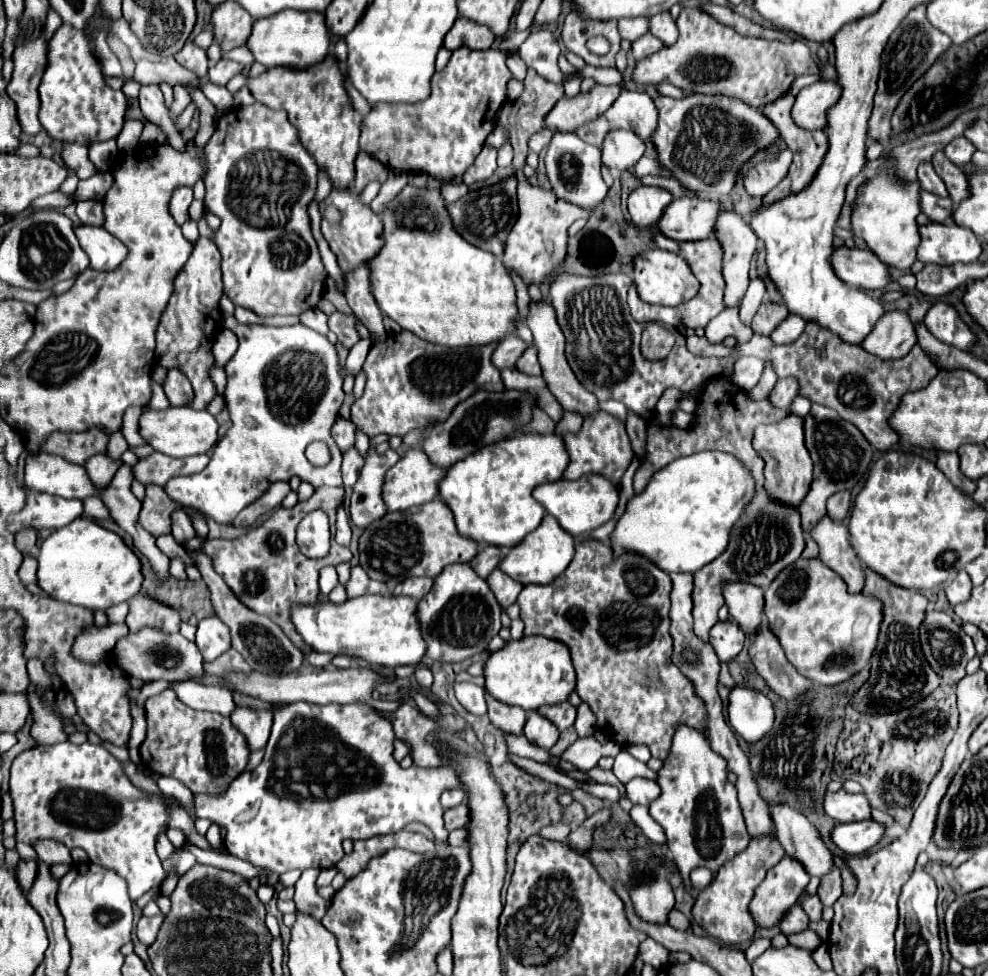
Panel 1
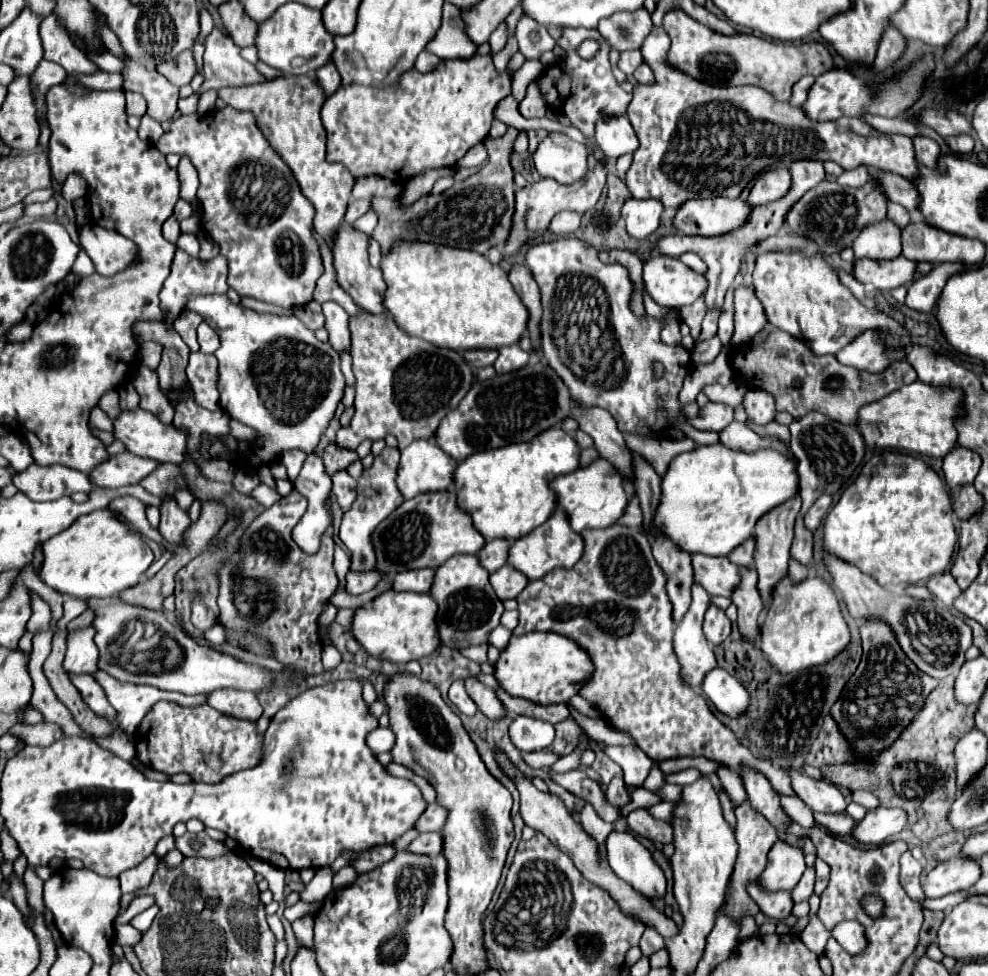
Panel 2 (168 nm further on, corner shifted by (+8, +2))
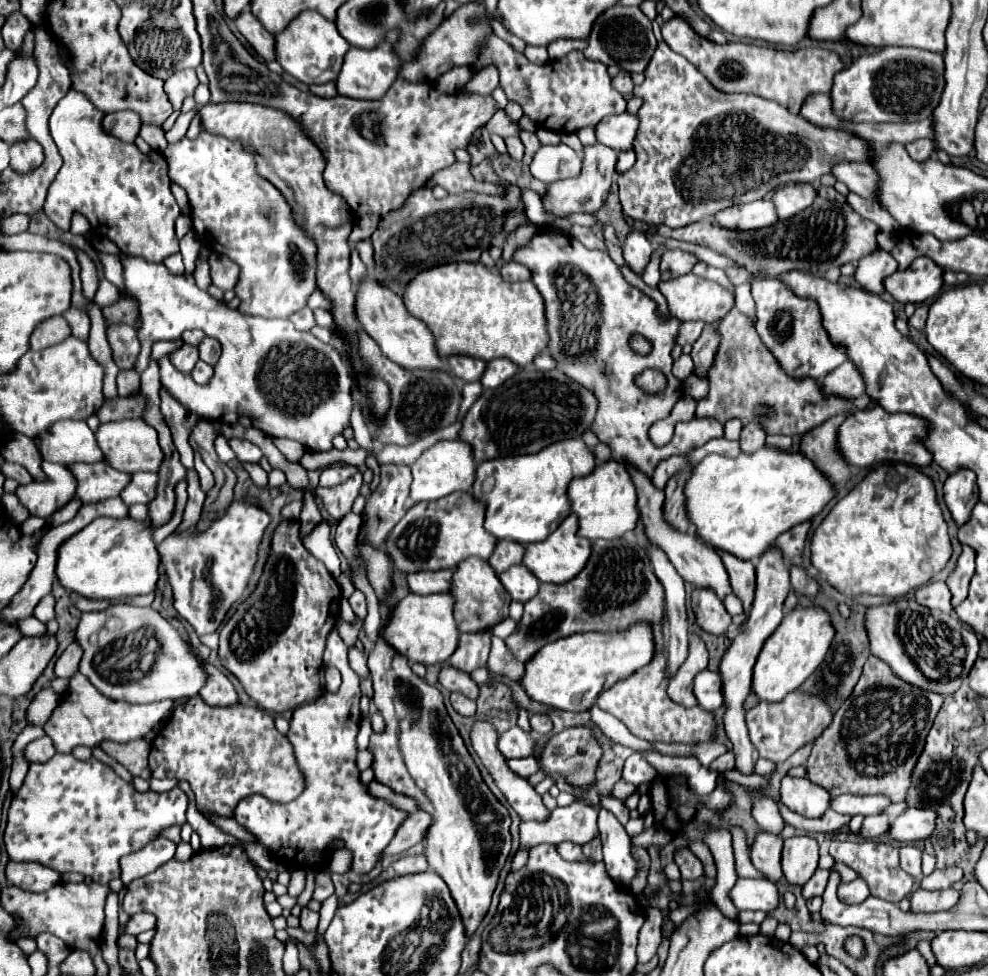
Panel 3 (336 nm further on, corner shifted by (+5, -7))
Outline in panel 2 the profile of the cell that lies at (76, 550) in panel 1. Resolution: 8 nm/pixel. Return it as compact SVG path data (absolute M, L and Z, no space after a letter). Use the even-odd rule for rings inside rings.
M92 511L88 515L82 515L80 519L76 519L76 523L72 523L72 527L68 527L66 531L62 531L60 535L54 535L52 539L42 543L42 567L40 567L40 579L56 589L58 593L64 595L72 595L84 601L90 599L108 599L108 597L116 597L120 591L134 587L136 583L140 583L144 571L150 567L154 555L150 551L150 547L144 543L144 539L140 535L134 535L124 523L120 523L114 513L110 511Z

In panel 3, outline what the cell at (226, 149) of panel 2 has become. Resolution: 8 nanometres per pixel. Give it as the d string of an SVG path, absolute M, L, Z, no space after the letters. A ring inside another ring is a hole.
M201 132L195 140L183 138L175 144L169 144L163 152L169 164L169 178L179 184L191 204L191 220L193 230L201 246L211 252L225 254L231 258L239 268L239 282L235 286L235 294L239 296L239 312L249 316L263 316L263 318L289 318L297 310L307 306L309 294L317 288L315 284L315 242L295 224L291 206L285 202L281 192L255 172L255 158L251 150L243 150L241 144L229 142L223 136L213 136Z

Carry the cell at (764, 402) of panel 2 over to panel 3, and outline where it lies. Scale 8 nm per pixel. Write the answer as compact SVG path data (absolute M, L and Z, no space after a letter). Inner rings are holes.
M751 422L741 430L741 438L739 438L739 446L743 454L751 454L759 448L765 446L765 432L761 428L761 424Z

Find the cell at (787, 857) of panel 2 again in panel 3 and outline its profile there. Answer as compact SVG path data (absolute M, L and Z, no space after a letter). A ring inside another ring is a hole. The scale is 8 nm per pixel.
M793 836L787 840L783 846L783 860L781 860L783 874L789 884L803 886L817 870L819 844L811 836Z

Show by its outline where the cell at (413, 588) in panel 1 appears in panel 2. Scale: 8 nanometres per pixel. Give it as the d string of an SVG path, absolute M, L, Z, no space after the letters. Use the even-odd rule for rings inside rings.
M414 569L398 573L392 579L394 591L414 591L414 593L428 593L432 587L434 569Z

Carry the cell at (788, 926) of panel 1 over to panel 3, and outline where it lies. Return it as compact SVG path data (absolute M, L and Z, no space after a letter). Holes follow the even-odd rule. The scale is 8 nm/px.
M739 878L729 892L729 898L737 910L763 910L767 914L773 912L779 904L777 886L769 880L753 878Z

